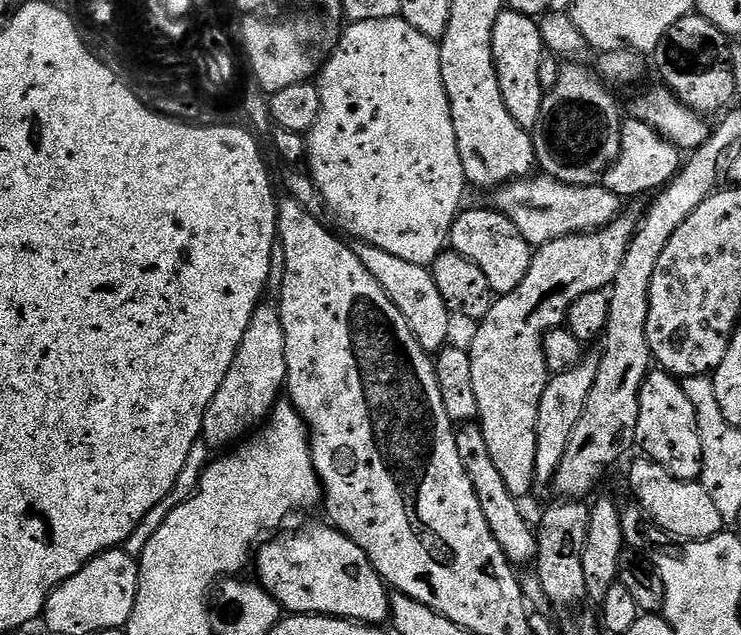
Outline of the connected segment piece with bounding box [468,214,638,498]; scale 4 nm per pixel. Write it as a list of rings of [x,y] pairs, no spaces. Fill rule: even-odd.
[[[621,214],[605,228],[598,228],[595,232],[580,232],[577,236],[563,236],[554,242],[539,245],[532,253],[530,270],[526,270],[526,278],[522,278],[518,290],[510,290],[510,294],[505,296],[497,295],[488,313],[475,325],[476,333],[468,348],[468,357],[474,377],[474,394],[478,394],[478,423],[486,438],[490,459],[494,461],[502,482],[506,482],[506,490],[510,490],[514,497],[524,498],[528,491],[533,491],[536,481],[534,450],[538,402],[542,402],[542,390],[546,390],[550,379],[544,357],[544,334],[567,321],[570,306],[574,306],[582,294],[603,292],[612,285],[618,269],[622,267],[622,258],[626,258],[626,250],[637,225],[635,219],[632,221],[627,214]]]

